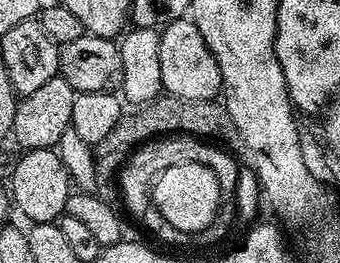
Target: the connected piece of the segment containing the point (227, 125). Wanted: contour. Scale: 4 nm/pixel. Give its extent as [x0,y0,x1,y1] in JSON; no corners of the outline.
[93,93,236,180]

